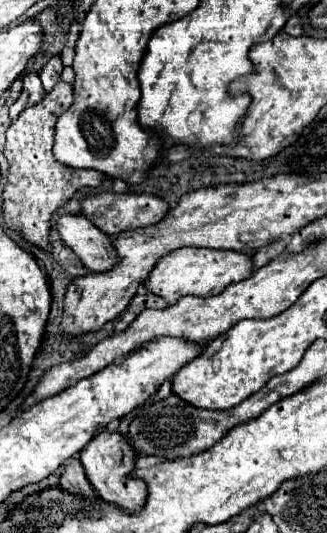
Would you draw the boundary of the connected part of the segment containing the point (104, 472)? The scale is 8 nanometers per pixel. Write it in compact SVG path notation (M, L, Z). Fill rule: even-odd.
M106 430L98 432L90 440L90 444L80 452L80 462L86 470L90 484L94 486L98 496L104 498L104 502L112 502L114 506L120 506L120 510L140 510L140 506L144 506L148 492L144 486L144 480L132 476L136 454L124 436L120 436L118 432L110 434Z

